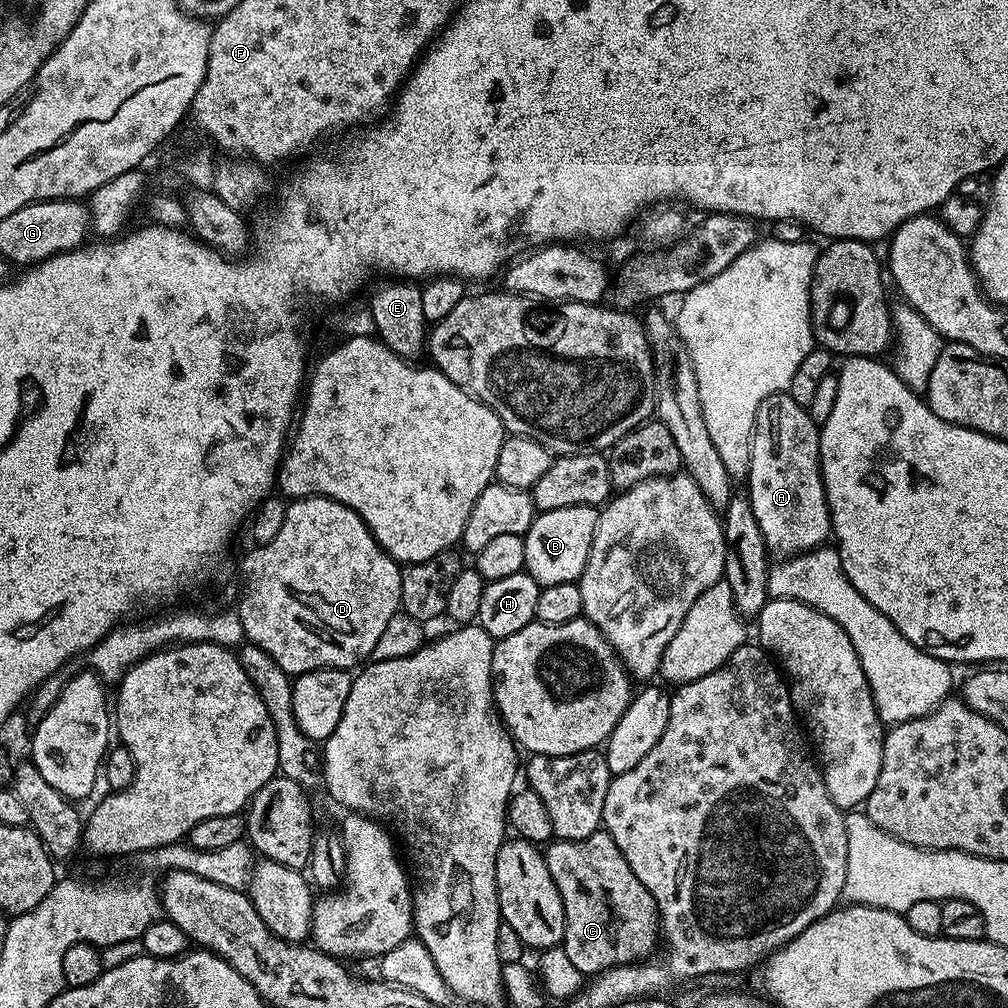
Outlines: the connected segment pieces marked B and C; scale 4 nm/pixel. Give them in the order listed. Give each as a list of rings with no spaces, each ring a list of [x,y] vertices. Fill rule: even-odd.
[[[591,504],[566,506],[562,510],[539,513],[523,535],[526,546],[526,571],[541,586],[579,581],[581,574],[585,572],[584,567],[592,549],[597,515],[597,509]]]
[[[606,831],[590,834],[590,838],[581,840],[556,840],[547,845],[544,861],[550,870],[550,878],[554,878],[554,886],[558,886],[558,894],[564,907],[564,948],[566,955],[574,962],[574,966],[585,974],[599,974],[617,968],[623,964],[643,962],[653,955],[661,939],[660,915],[656,909],[654,898],[642,882],[638,882],[638,874],[630,870],[630,862],[618,850],[614,838]]]

